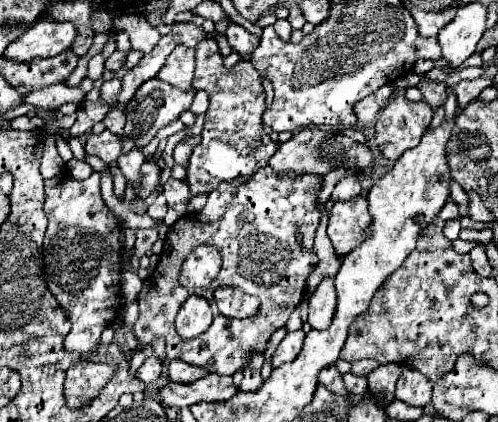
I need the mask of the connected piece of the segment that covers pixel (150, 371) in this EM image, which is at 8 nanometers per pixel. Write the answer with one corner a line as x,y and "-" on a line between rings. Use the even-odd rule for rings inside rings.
150,356
150,358
146,358
146,362
138,368
136,376
138,376
142,382
152,384
152,382
160,376
160,372
162,372
162,362
160,362
160,358

